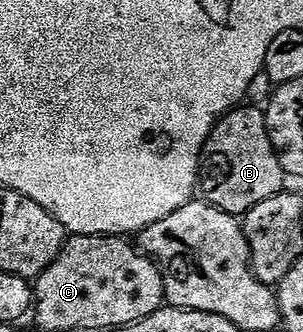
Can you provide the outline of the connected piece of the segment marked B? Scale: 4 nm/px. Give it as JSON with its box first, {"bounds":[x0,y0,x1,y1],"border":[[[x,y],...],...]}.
{"bounds":[198,106,285,218],"border":[[[236,106],[215,124],[199,158],[198,187],[206,203],[242,218],[253,206],[284,191],[285,173],[267,129],[267,113],[259,106]]]}

